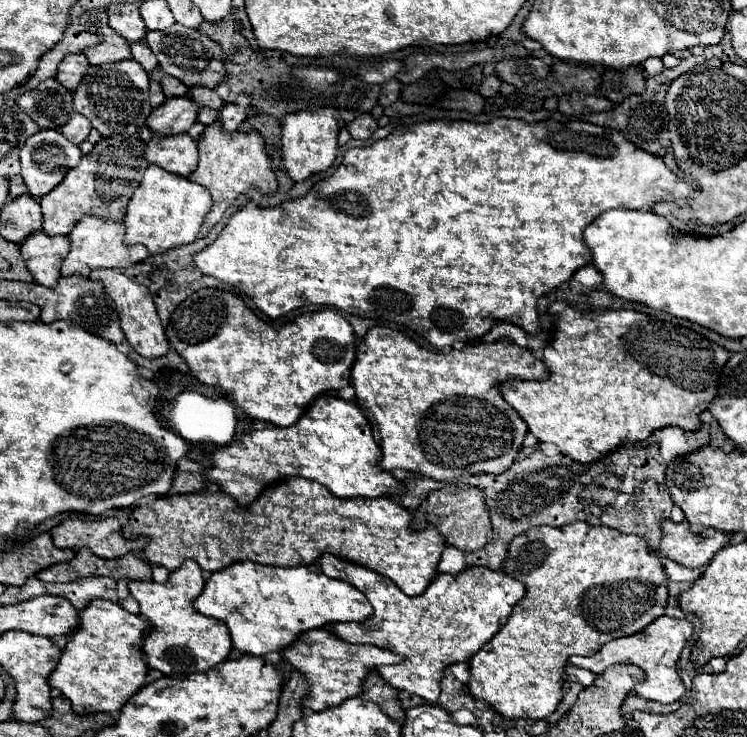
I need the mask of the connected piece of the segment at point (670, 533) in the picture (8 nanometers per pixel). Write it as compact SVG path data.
M671 519L661 521L661 533L663 537L657 553L691 569L705 567L711 557L731 539L731 535L723 535L719 531L707 531L707 537L695 535L689 531L687 521L675 523Z

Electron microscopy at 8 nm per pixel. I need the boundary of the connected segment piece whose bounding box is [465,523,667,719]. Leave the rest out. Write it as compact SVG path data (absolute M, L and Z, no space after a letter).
M589 523L533 527L523 535L517 535L509 545L501 571L523 583L527 593L513 607L511 617L499 633L469 661L471 677L465 689L507 719L549 717L563 697L563 669L571 655L595 655L601 645L617 637L639 633L653 619L663 615L667 601L667 577L663 565L657 555L651 555L645 539L607 527L591 527Z

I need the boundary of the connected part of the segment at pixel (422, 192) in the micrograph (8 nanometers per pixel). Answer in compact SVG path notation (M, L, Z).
M499 117L499 119L493 119L491 123L469 123L469 121L447 121L447 119L441 119L441 121L425 121L425 123L415 123L411 125L409 129L395 129L391 135L387 135L385 139L377 139L375 143L367 145L367 147L355 147L349 149L347 153L344 154L343 162L339 165L339 169L321 181L323 185L323 197L317 193L317 191L307 191L307 195L299 197L299 199L289 199L289 201L283 201L281 205L275 205L275 207L259 207L257 203L253 201L247 201L243 207L239 207L229 223L225 225L225 229L219 233L219 237L207 245L203 251L195 253L195 265L205 273L205 275L211 275L223 283L229 283L233 287L237 287L239 291L243 291L255 305L257 309L261 309L269 319L279 319L289 311L297 309L297 307L303 307L303 305L309 305L309 303L315 303L315 305L329 305L329 307L337 307L341 311L347 311L351 315L359 315L359 317L369 317L369 319L389 319L393 323L399 323L399 325L405 325L409 327L419 339L423 339L425 343L437 347L437 349L443 349L447 345L453 345L455 341L467 341L467 339L479 339L483 337L491 325L501 319L501 321L511 321L519 327L523 327L527 333L537 333L539 331L539 321L537 321L537 299L545 293L549 293L551 289L559 287L561 283L565 283L579 267L585 267L589 261L591 261L591 255L587 255L587 249L583 247L583 229L593 221L597 219L603 211L609 211L609 209L651 209L651 205L659 203L659 201L675 201L675 199L683 199L683 197L689 197L691 195L691 187L681 181L677 175L673 175L667 165L657 159L655 155L643 151L643 149L637 149L633 147L623 135L619 135L617 131L611 131L607 127L597 127L593 123L587 123L587 121L567 121L567 127L555 119L549 119L549 121L539 121L539 123L525 123L521 119L505 119L505 117Z

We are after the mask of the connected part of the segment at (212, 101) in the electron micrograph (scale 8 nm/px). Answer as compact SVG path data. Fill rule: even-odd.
M189 87L191 91L191 97L195 99L197 105L205 105L205 107L211 107L211 109L221 109L225 105L225 101L213 91L213 89L207 89L207 87Z

